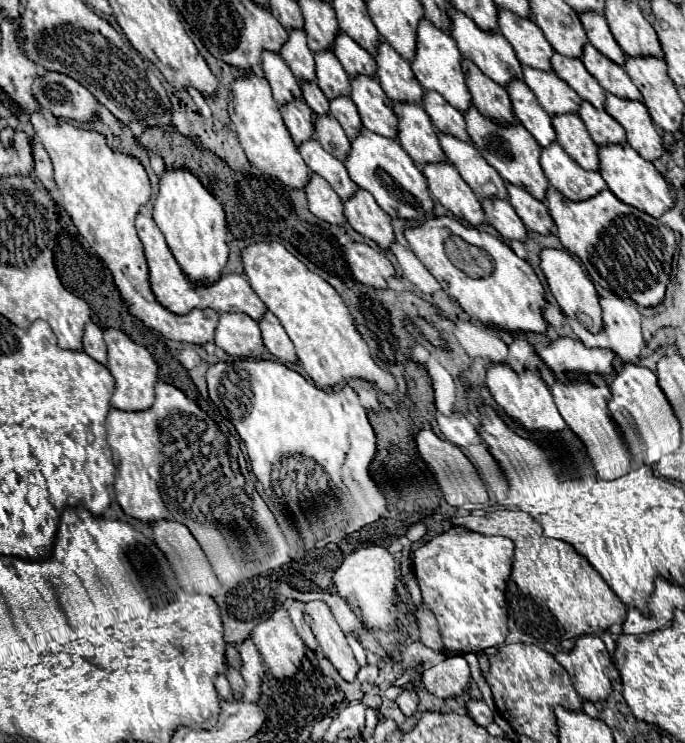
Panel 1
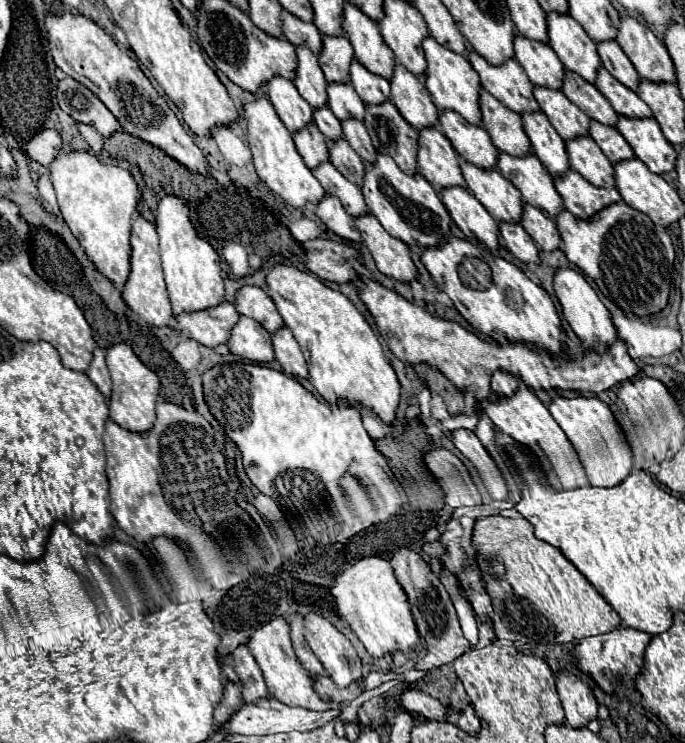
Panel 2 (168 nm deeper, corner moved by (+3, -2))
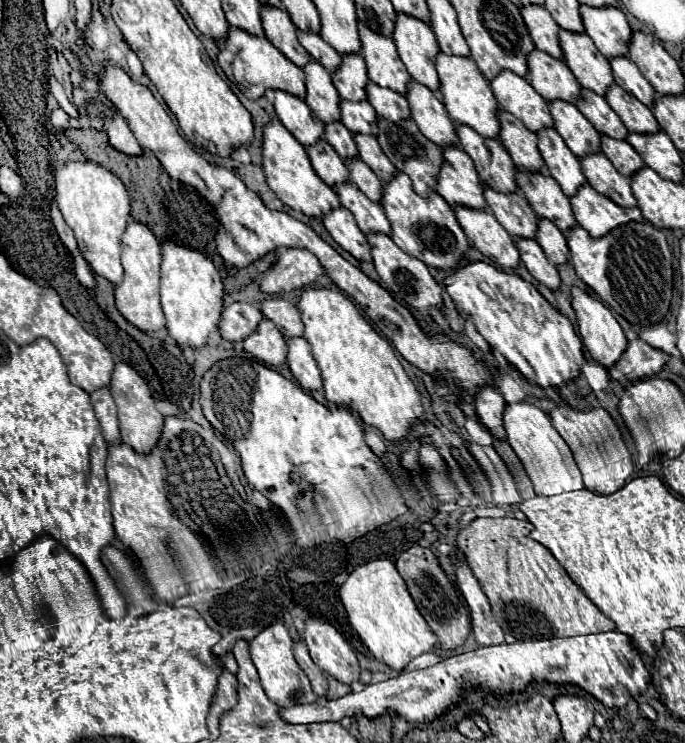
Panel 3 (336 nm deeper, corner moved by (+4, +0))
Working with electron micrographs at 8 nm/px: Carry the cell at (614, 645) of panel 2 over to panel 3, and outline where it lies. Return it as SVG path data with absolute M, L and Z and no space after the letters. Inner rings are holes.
M607 631L583 637L567 639L531 639L517 643L501 643L493 647L481 647L471 653L461 653L449 657L433 667L401 673L393 679L367 685L361 693L349 693L339 699L319 699L307 705L293 705L279 709L279 715L287 723L307 725L323 721L341 721L347 715L365 715L379 717L387 709L397 711L407 721L433 721L447 707L457 703L459 695L467 687L485 687L493 693L523 691L531 681L549 681L549 683L573 683L591 693L607 707L623 707L629 697L647 693L649 671L645 667L641 651L633 645L631 637L621 631Z

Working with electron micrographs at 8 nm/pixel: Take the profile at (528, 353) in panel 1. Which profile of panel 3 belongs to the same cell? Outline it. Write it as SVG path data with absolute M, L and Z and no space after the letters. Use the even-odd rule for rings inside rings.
M483 387L475 399L475 409L481 419L481 423L489 429L489 433L497 439L505 439L503 431L503 411L505 411L505 399L495 387Z

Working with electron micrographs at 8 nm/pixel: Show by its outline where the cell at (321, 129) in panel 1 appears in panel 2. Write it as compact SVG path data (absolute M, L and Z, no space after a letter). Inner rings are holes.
M338 139L338 141L330 143L330 163L350 183L362 187L362 181L364 181L364 163L362 163L360 155L344 139Z

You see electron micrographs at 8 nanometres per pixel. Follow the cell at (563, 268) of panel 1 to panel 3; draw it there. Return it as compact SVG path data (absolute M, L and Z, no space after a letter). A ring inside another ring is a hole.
M571 287L571 307L575 311L575 317L577 317L577 325L579 325L579 335L581 335L581 341L583 345L587 347L589 355L603 367L611 367L619 357L621 353L625 351L627 347L627 339L625 339L625 333L621 329L621 325L617 323L617 319L613 317L613 313L595 297L591 297L585 289L581 287Z

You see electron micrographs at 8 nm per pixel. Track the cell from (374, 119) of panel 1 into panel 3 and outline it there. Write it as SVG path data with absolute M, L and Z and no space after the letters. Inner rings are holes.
M379 117L377 127L379 127L377 141L379 141L383 153L387 155L387 159L389 159L399 171L403 171L403 173L407 173L407 175L411 177L417 195L427 197L427 195L435 189L437 171L439 171L439 167L441 167L441 163L443 163L441 147L435 145L433 141L429 141L429 139L419 131L419 127L415 125L413 119L405 119L405 121L401 121L401 123L397 125L397 123L393 123L393 121L387 121L387 119Z

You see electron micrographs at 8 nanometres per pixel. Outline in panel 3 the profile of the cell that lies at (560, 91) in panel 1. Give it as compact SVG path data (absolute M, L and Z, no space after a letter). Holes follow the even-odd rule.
M555 99L549 101L549 111L553 117L553 127L577 157L597 153L601 149L601 135L573 103Z

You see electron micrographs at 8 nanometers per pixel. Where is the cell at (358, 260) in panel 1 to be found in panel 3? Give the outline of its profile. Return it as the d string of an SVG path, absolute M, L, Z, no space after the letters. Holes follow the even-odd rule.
M283 247L277 251L277 265L263 275L259 285L265 293L287 293L311 285L323 275L323 265L309 249Z

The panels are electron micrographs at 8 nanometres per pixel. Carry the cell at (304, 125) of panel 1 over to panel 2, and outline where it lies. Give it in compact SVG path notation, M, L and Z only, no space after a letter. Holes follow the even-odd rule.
M308 125L302 131L294 133L294 143L298 153L302 155L304 163L308 169L316 169L318 165L328 161L328 145L326 145L326 137L318 131L316 125Z

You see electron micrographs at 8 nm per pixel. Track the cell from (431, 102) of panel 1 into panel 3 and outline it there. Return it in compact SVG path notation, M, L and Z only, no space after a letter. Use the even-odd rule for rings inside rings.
M457 125L455 129L459 145L473 159L481 181L501 193L515 191L515 165L501 141L485 139L469 125Z

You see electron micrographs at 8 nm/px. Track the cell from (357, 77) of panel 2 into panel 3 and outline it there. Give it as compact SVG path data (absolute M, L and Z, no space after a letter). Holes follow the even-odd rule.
M375 83L367 85L367 101L373 105L373 109L377 111L379 117L399 123L403 119L411 117L409 111L409 103L405 101L405 97L393 89L383 89Z

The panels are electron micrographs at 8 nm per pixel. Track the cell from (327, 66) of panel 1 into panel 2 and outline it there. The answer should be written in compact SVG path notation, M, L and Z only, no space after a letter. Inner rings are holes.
M328 83L328 107L340 121L344 119L364 121L366 115L364 101L358 97L352 85L344 83Z

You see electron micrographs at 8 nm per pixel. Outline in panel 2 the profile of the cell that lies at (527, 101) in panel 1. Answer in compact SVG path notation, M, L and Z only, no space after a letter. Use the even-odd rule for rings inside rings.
M526 113L522 115L524 131L530 137L534 155L542 161L552 177L558 177L570 169L566 143L564 139L550 127L550 121L542 113Z

